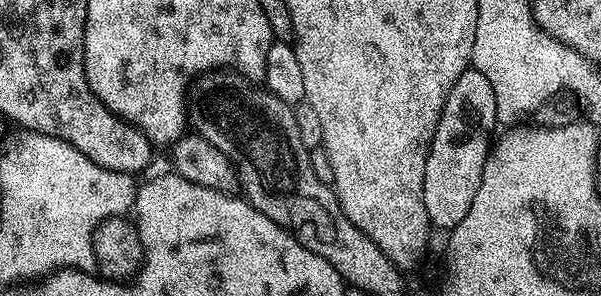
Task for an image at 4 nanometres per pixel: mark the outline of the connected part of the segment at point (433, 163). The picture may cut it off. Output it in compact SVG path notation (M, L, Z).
M471 66L459 74L459 82L447 94L423 174L423 206L427 206L427 218L434 229L459 226L467 218L471 202L475 202L483 166L489 157L489 135L498 127L495 104L495 93L487 78Z

